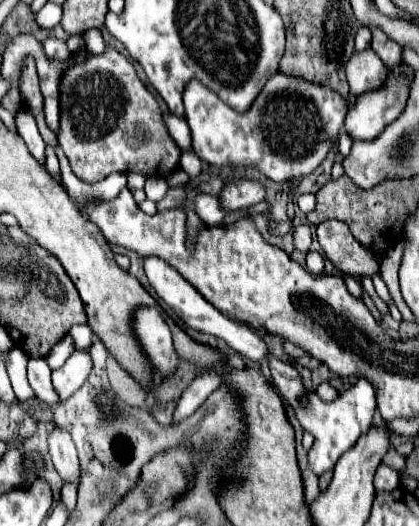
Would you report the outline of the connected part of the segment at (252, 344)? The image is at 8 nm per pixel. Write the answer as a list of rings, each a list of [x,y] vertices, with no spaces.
[[[145,257],[143,259],[143,267],[145,267],[145,275],[151,283],[151,287],[155,289],[155,293],[175,311],[175,315],[185,323],[189,325],[191,329],[197,329],[197,331],[203,331],[203,333],[209,333],[209,335],[215,335],[219,339],[223,339],[231,349],[244,357],[251,360],[258,360],[258,344],[266,344],[263,342],[257,334],[253,333],[245,323],[239,323],[227,315],[223,315],[221,311],[217,311],[209,301],[203,299],[203,295],[199,291],[193,289],[193,285],[189,285],[169,263],[165,263],[163,259],[159,257]]]

